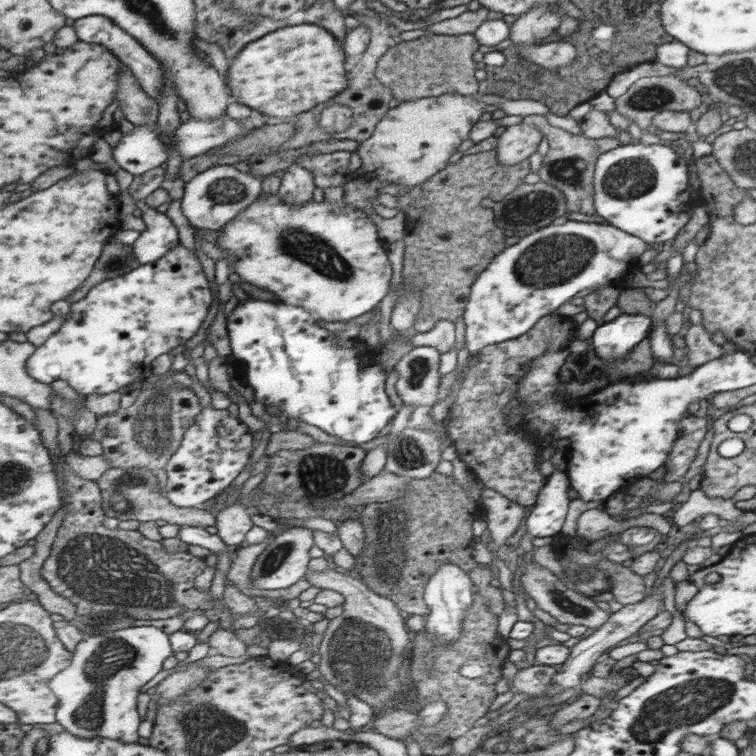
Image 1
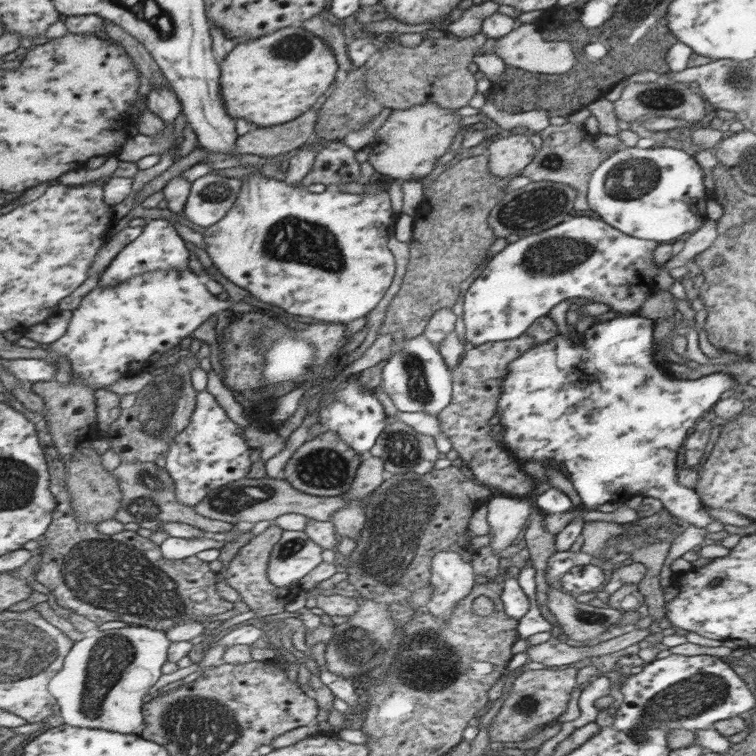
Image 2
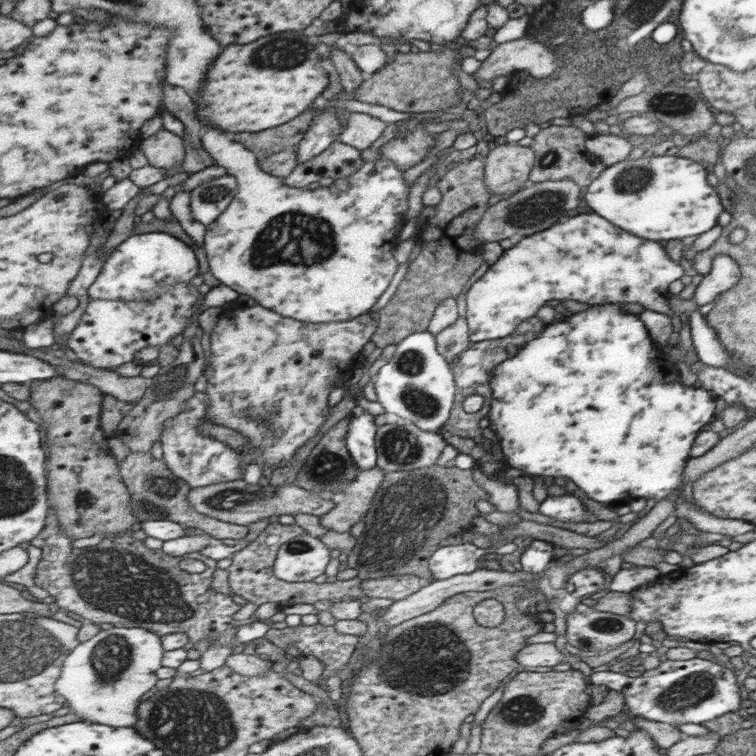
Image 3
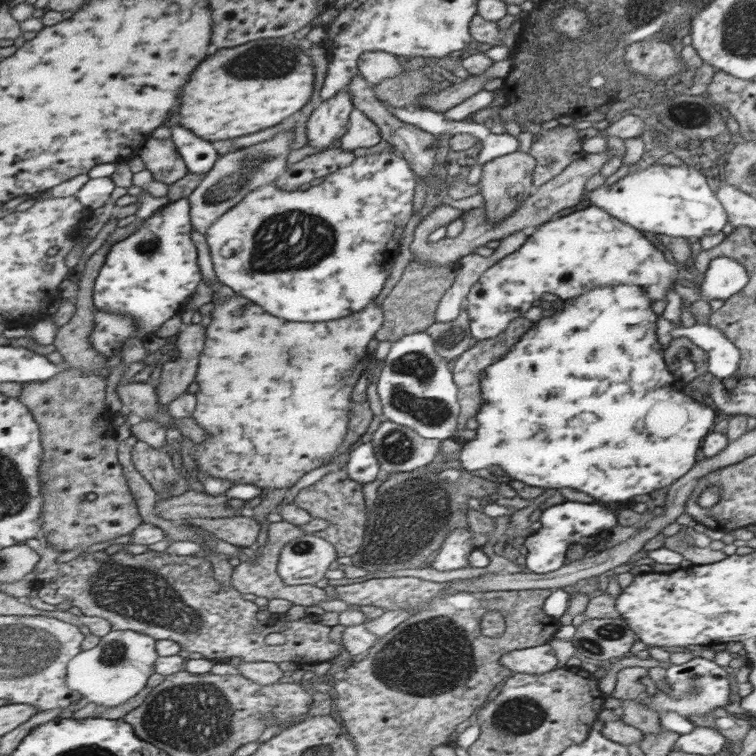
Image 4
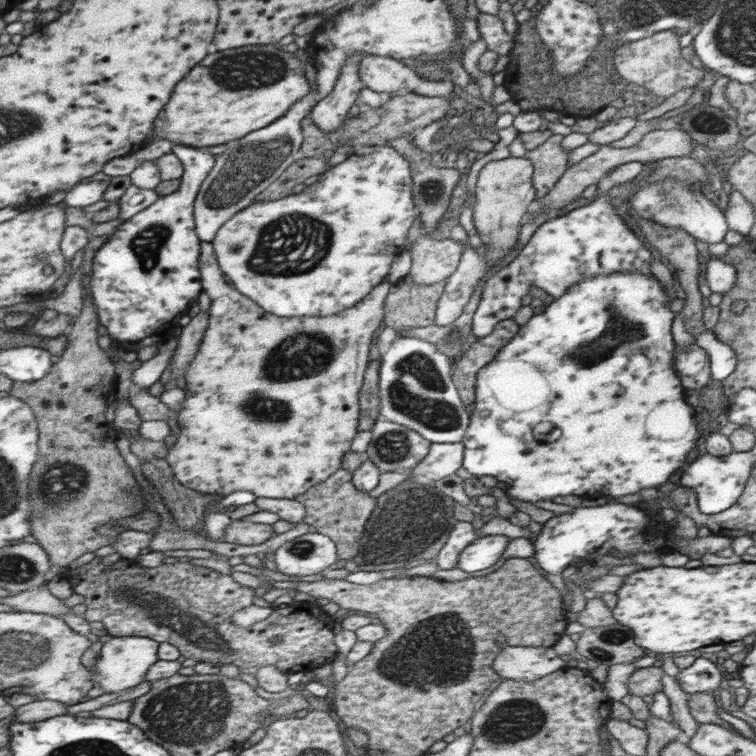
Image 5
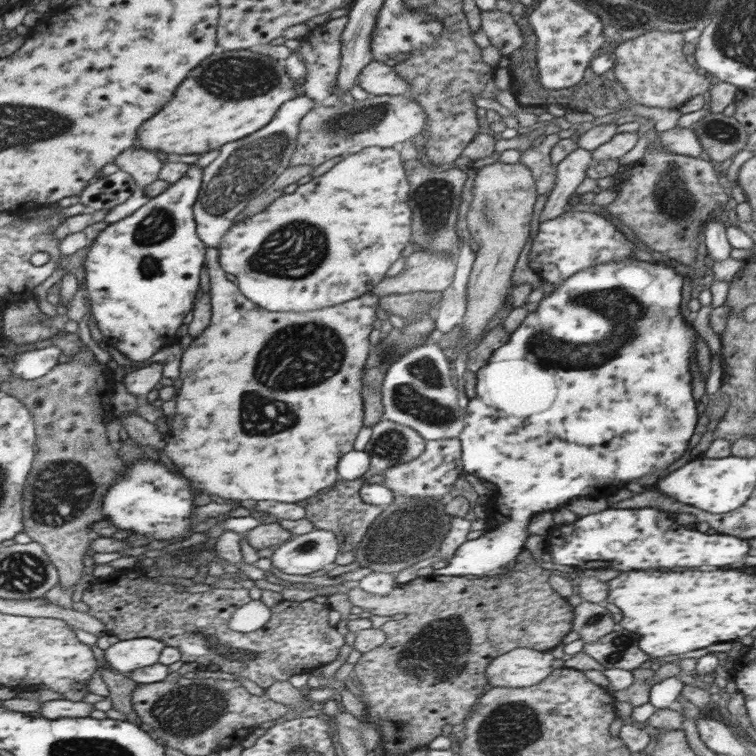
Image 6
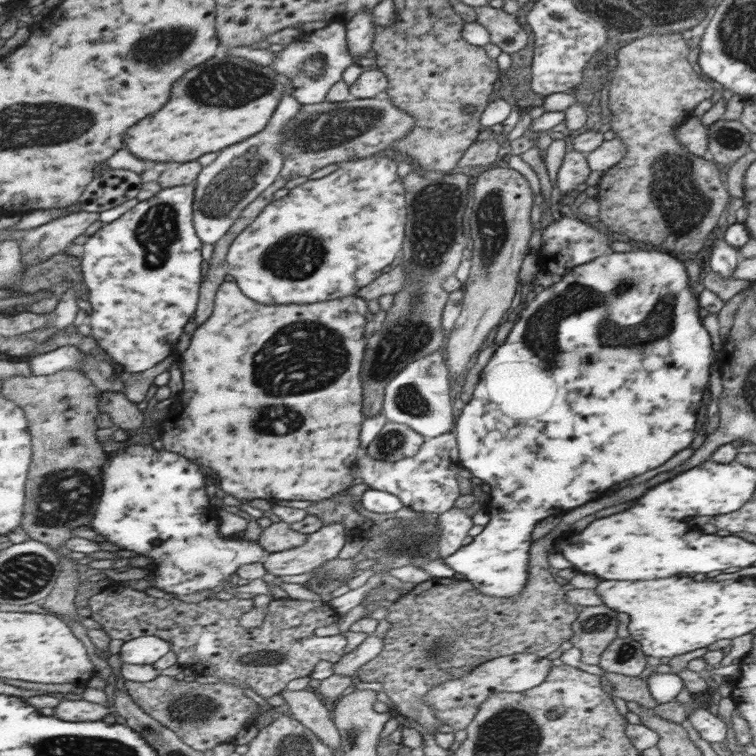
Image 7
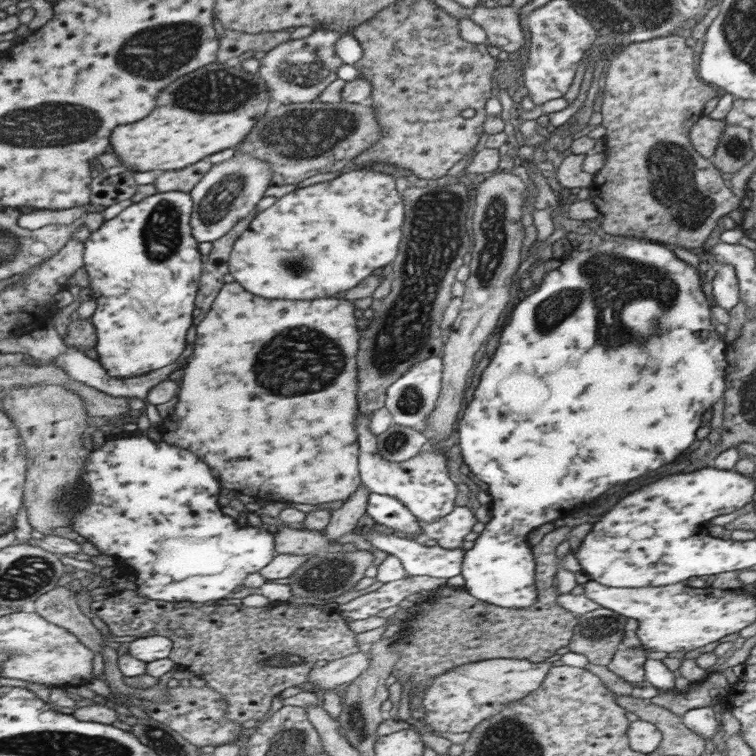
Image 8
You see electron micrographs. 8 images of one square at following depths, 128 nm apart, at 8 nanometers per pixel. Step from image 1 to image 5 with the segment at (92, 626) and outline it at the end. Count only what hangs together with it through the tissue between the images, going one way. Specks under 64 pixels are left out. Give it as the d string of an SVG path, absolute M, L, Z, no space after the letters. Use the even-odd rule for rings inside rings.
M126 635L112 637L102 645L100 654L94 663L94 670L90 672L90 682L94 682L94 687L104 688L104 692L119 693L123 690L138 686L146 680L146 672L150 669L158 658L159 642L154 639L139 637L138 635Z

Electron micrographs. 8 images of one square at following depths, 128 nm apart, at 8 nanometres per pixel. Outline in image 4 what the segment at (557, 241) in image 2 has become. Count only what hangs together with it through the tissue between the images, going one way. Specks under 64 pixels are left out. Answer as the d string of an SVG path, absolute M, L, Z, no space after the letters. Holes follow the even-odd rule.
M590 205L531 231L520 249L481 275L467 296L470 334L477 342L498 337L544 292L566 301L596 286L638 285L652 301L662 300L678 278L692 278L686 269L667 262L663 252L638 230Z

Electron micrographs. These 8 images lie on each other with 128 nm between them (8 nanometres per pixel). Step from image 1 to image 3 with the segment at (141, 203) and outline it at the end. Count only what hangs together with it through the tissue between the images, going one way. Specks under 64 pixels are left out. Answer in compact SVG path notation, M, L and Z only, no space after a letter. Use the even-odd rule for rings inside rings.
M150 230L141 236L129 237L115 248L107 258L102 272L89 286L89 298L114 299L141 302L152 300L161 286L175 282L190 282L199 274L198 260L192 247L166 230Z

